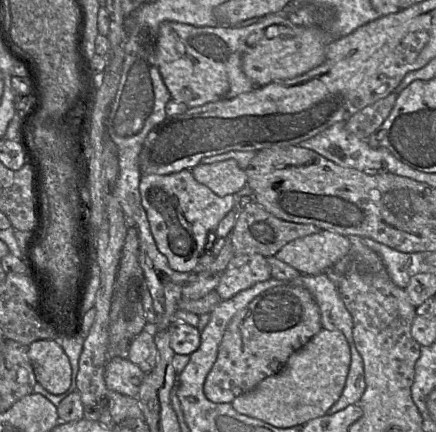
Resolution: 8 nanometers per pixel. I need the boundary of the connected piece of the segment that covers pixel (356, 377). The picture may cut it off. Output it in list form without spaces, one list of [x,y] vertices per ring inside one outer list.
[[[355,345],[350,347],[350,355],[351,361],[345,386],[337,402],[328,409],[327,415],[334,414],[349,405],[359,404],[366,389],[363,360]]]

